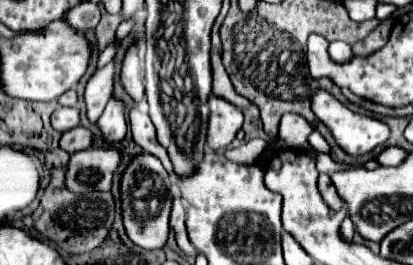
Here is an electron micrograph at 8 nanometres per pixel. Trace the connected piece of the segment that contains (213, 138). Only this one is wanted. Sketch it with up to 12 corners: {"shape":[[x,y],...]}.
{"shape":[[209,96],[207,144],[229,146],[243,124],[235,104]]}

